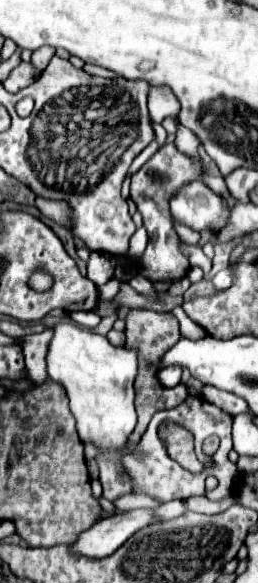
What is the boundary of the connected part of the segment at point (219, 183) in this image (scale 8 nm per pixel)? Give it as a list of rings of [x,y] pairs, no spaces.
[[[203,172],[203,176],[201,176],[201,182],[203,184],[207,184],[215,194],[223,194],[223,196],[227,196],[227,200],[229,200],[229,204],[231,206],[235,206],[235,202],[233,202],[233,198],[231,198],[231,194],[229,194],[229,190],[225,188],[225,180],[219,176],[219,178],[215,178],[215,176],[211,176],[211,174],[207,174],[207,172]]]

